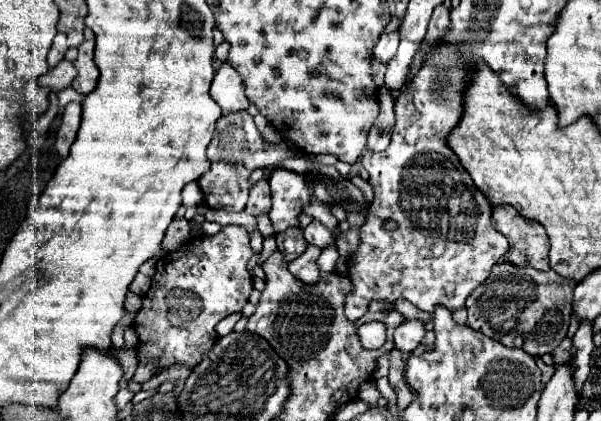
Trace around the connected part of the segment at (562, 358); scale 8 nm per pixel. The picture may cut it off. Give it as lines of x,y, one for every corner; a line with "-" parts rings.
565,338
565,340
551,352
551,356
553,356
553,364
555,364
555,366
567,364
567,362
571,360
571,340

